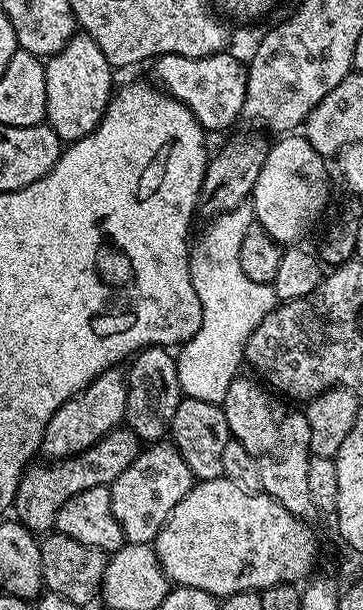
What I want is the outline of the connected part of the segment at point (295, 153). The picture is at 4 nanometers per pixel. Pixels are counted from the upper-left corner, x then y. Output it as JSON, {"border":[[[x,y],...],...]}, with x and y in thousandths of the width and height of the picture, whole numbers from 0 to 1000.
{"border":[[[785,220],[744,234],[725,279],[713,279],[713,292],[702,297],[691,333],[705,366],[719,367],[763,400],[815,402],[826,395],[818,392],[893,344],[906,328],[906,282],[895,269],[898,257],[876,252],[837,221]]]}

